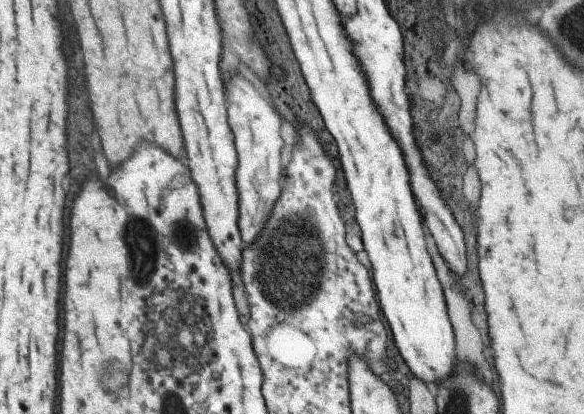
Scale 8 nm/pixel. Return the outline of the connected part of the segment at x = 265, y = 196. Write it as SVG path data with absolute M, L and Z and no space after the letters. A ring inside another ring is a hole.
M235 74L225 87L227 95L227 121L233 133L237 156L234 171L238 193L238 228L245 246L251 246L258 240L264 225L280 196L283 170L281 169L281 133L279 132L279 114L267 105L261 93L253 87L253 79L247 74Z

